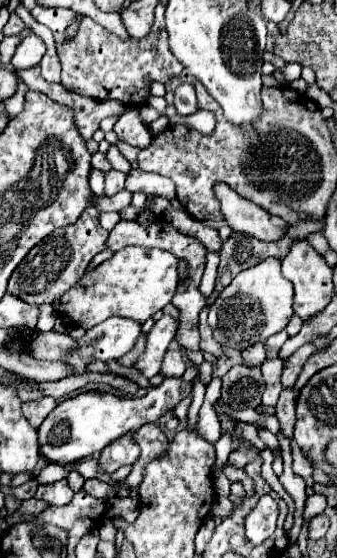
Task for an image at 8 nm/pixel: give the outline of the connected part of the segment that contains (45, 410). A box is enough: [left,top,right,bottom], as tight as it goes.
[22,396,56,428]

